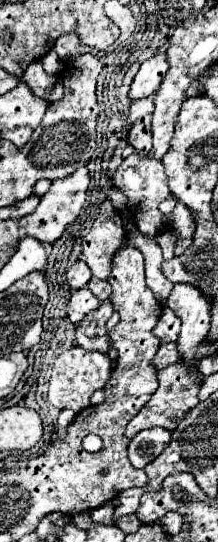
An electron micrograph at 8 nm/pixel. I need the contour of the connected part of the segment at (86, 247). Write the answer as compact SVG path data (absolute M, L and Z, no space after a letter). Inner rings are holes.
M105 200L99 208L97 218L91 224L91 230L83 238L83 256L93 276L99 280L107 280L109 266L115 250L125 240L123 220L113 208L111 200Z

